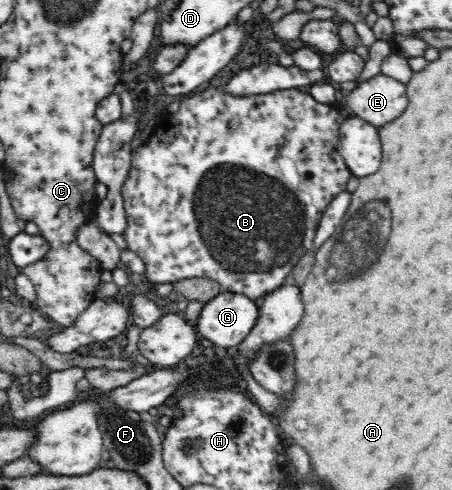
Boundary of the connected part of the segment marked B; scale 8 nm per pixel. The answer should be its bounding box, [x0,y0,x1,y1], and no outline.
[122,85,352,302]

